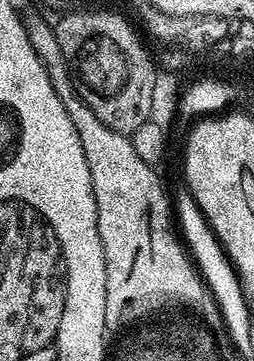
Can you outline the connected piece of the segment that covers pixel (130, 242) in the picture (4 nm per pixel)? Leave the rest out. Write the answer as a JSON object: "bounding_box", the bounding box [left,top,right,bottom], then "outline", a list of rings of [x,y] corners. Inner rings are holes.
{"bounding_box":[25,16,220,331],"outline":[[[28,16],[25,24],[29,43],[33,51],[37,51],[43,66],[47,68],[49,83],[53,83],[53,91],[57,91],[57,99],[65,103],[65,111],[69,111],[69,119],[73,119],[77,139],[81,139],[85,163],[89,163],[89,179],[93,183],[93,199],[97,203],[97,231],[101,235],[101,247],[105,251],[105,323],[108,330],[124,331],[129,321],[134,321],[144,313],[150,313],[160,305],[176,301],[188,301],[199,306],[201,315],[206,315],[218,324],[220,309],[214,295],[200,276],[195,262],[189,256],[184,242],[177,236],[177,229],[173,224],[173,201],[167,198],[157,169],[145,163],[141,155],[137,155],[137,147],[128,134],[105,127],[105,123],[101,123],[101,119],[93,115],[93,107],[83,102],[75,85],[75,76],[71,74],[71,68],[65,59],[65,51],[61,51],[61,43],[57,43],[52,22]]]}

